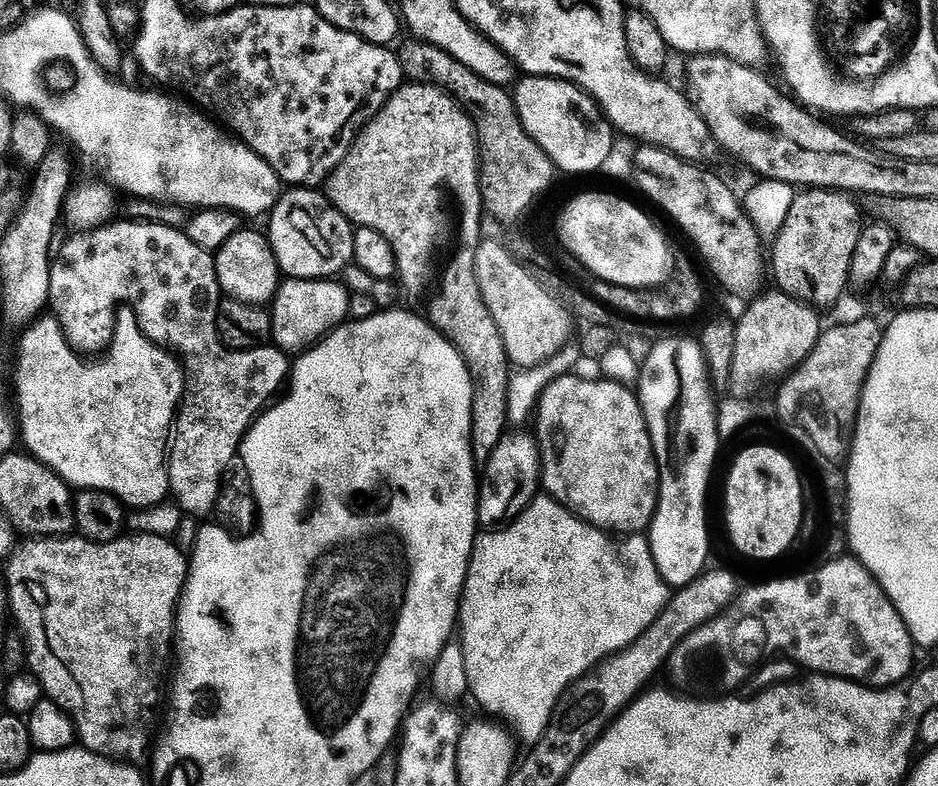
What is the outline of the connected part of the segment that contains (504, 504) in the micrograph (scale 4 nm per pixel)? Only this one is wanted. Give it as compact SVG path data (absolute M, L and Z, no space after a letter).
M516 434L505 435L482 471L476 502L476 518L481 529L495 530L511 524L538 495L542 484L540 449L535 439L528 434L522 434L522 442L514 442Z

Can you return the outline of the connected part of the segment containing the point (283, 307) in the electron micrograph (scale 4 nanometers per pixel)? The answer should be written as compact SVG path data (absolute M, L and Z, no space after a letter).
M285 279L281 283L280 289L276 291L276 295L270 304L272 314L272 340L275 347L279 348L285 354L303 353L314 344L319 344L328 333L340 327L349 319L348 302L350 293L343 283L337 282L335 279L327 280L293 280Z

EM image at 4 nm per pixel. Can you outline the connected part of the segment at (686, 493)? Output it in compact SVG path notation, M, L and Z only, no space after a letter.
M668 480L668 488L664 488L664 504L656 501L656 517L650 525L650 547L660 576L669 589L686 587L704 575L709 567L708 512L704 509L704 497L705 490L694 489L688 483L676 488L676 484Z

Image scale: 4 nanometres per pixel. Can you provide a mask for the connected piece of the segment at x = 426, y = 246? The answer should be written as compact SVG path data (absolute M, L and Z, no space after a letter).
M405 82L386 102L383 110L364 127L364 131L360 133L359 138L354 142L354 146L346 154L346 158L342 158L342 162L328 177L326 195L329 202L356 228L378 230L378 234L382 234L382 238L386 238L386 242L390 242L396 259L396 276L398 281L400 280L399 287L404 292L410 288L412 288L412 293L424 292L424 284L428 284L428 276L432 276L432 256L436 256L436 248L440 248L440 244L444 244L444 240L448 240L448 224L444 224L444 196L440 196L440 192L444 192L444 180L448 180L448 184L452 184L452 188L456 188L456 184L464 184L464 180L480 180L481 167L482 160L478 155L476 126L472 123L472 118L463 105L447 89L440 88L437 84Z

